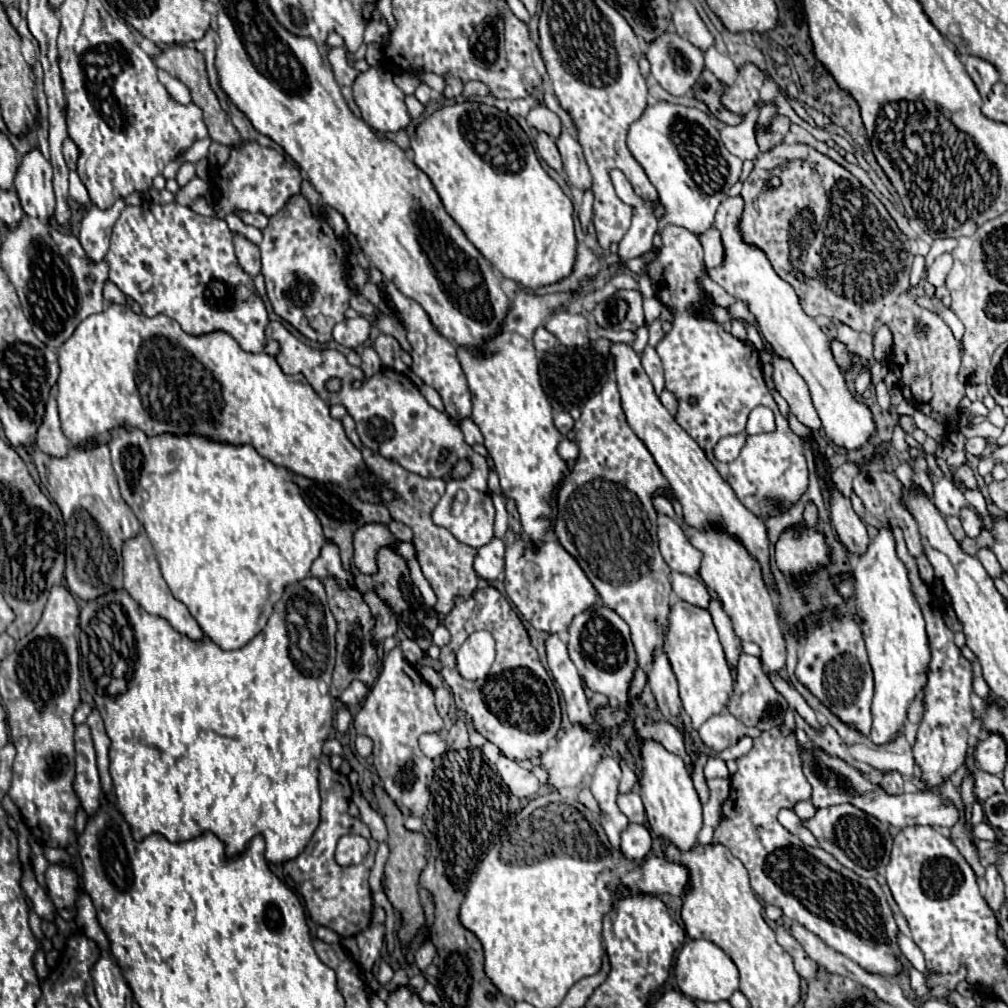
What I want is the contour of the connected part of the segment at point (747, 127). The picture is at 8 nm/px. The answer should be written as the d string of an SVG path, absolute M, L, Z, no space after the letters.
M754 112L738 126L724 126L720 130L724 146L740 160L754 160L758 156L758 144L754 136Z

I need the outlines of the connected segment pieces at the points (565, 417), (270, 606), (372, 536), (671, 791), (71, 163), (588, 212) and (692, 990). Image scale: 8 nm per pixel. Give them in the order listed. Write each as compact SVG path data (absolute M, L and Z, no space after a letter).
M568 412L556 414L556 416L554 416L554 424L556 424L556 428L560 430L562 436L566 436L566 434L574 428L574 420L572 420L572 416L570 416Z
M122 428L122 432L114 432L114 440L110 440L108 448L112 452L112 464L114 464L114 472L118 478L122 498L126 500L126 504L132 508L132 512L144 526L144 530L156 550L156 558L158 558L162 576L164 576L168 588L172 590L174 598L178 598L180 602L186 604L192 618L202 628L204 636L208 636L222 650L244 648L250 640L254 640L262 632L262 628L266 626L268 618L274 612L274 604L282 598L284 588L288 584L300 582L306 576L310 576L310 566L320 556L320 550L326 542L326 538L322 534L320 520L314 516L314 512L302 500L298 486L290 480L290 472L282 466L272 464L268 458L260 456L252 446L214 444L210 440L202 440L200 436L154 436L154 438L150 438L144 432L126 432L126 428Z
M364 524L354 532L354 558L352 564L362 572L362 574L374 574L374 560L376 560L376 550L382 544L392 544L394 538L390 536L388 528L384 524Z
M640 740L642 752L642 778L640 796L646 808L650 830L664 842L670 842L680 852L688 852L696 846L698 832L702 828L702 804L692 786L692 778L682 758L664 750L658 742Z
M66 138L64 144L62 144L62 154L64 154L64 160L66 160L66 166L70 170L76 170L78 166L78 158L80 158L80 148L76 146L76 142L72 138Z
M586 190L586 192L584 192L584 202L582 202L580 212L578 212L578 216L580 216L580 222L582 222L584 230L588 228L590 220L592 220L592 200L594 200L594 194L592 194L590 190Z
M688 940L678 958L676 958L676 982L678 988L686 996L694 996L696 1000L704 1002L718 1002L718 1000L728 1000L736 990L738 990L738 968L734 962L710 940Z

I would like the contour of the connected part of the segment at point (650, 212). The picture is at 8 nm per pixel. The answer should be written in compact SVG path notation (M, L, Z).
M618 170L610 172L610 178L616 188L618 198L624 204L632 206L632 226L626 232L626 236L622 238L622 242L618 244L618 248L620 248L618 256L622 260L638 258L644 252L652 250L652 240L654 240L654 234L658 232L658 218L656 218L656 210L654 210L658 206L658 200L652 202L652 200L640 198L632 190L630 182L622 174L618 174Z

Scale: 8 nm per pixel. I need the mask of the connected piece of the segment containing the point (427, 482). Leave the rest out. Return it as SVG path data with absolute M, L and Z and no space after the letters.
M344 416L342 418L342 424L344 424L344 430L346 430L346 436L354 442L356 448L362 450L362 456L364 456L364 462L366 466L378 474L388 488L394 488L398 498L392 500L392 502L384 502L386 508L390 510L390 516L398 522L404 522L406 526L412 528L414 532L414 548L416 548L416 558L422 566L422 572L426 576L426 580L430 582L432 590L436 592L438 596L438 604L436 604L436 612L438 614L448 614L454 606L454 596L472 596L474 590L476 590L476 584L478 584L478 574L474 570L474 556L476 556L476 550L470 548L468 544L462 544L458 542L450 532L446 532L444 528L438 528L430 514L432 514L432 508L436 506L436 502L440 500L440 496L444 494L444 480L436 480L436 478L422 478L422 476L416 476L408 470L404 470L400 464L394 464L386 458L382 458L378 452L368 452L362 444L360 444L360 438L356 434L356 424L352 420L352 416Z

